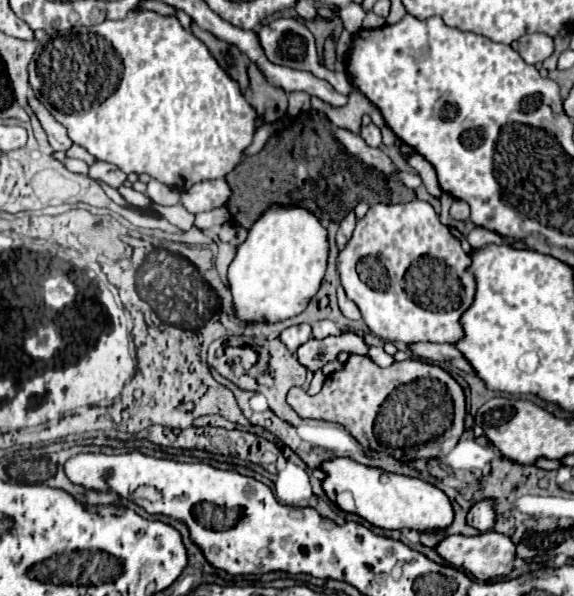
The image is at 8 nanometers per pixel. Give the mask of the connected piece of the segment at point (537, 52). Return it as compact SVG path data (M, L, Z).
M536 32L536 34L522 36L520 40L514 40L512 42L512 48L524 58L524 62L536 64L536 62L546 60L552 54L554 44L552 44L552 38L550 36Z

